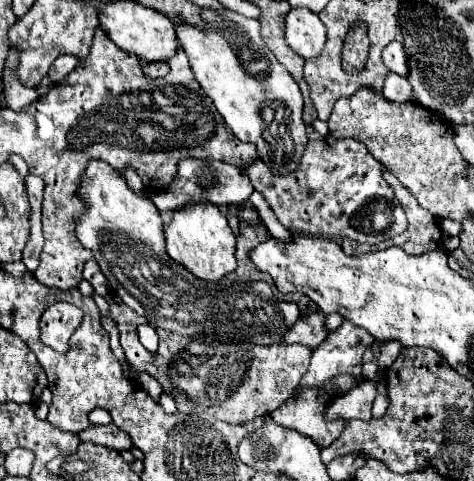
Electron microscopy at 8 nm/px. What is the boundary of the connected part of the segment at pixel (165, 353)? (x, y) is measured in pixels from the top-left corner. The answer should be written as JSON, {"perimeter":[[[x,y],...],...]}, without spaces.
{"perimeter":[[[108,293],[106,301],[110,305],[110,319],[120,331],[120,343],[126,353],[126,359],[136,373],[148,373],[160,381],[162,391],[172,395],[178,411],[192,413],[210,413],[220,421],[240,425],[252,421],[258,415],[268,415],[276,407],[280,407],[288,393],[296,387],[296,381],[308,369],[308,361],[312,349],[304,349],[302,345],[254,345],[248,341],[236,339],[220,339],[216,335],[178,335],[164,329],[158,329],[158,351],[152,355],[138,341],[136,327],[144,323],[134,309],[124,305],[116,293]]]}

